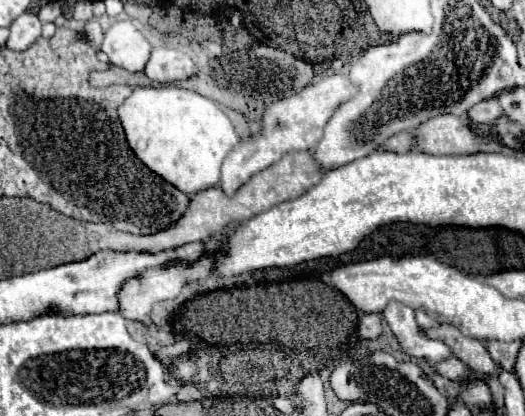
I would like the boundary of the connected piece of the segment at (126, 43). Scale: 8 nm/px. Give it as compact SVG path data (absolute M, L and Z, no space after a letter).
M131 22L113 24L105 34L101 50L109 56L113 66L129 72L143 72L151 56L147 38Z

